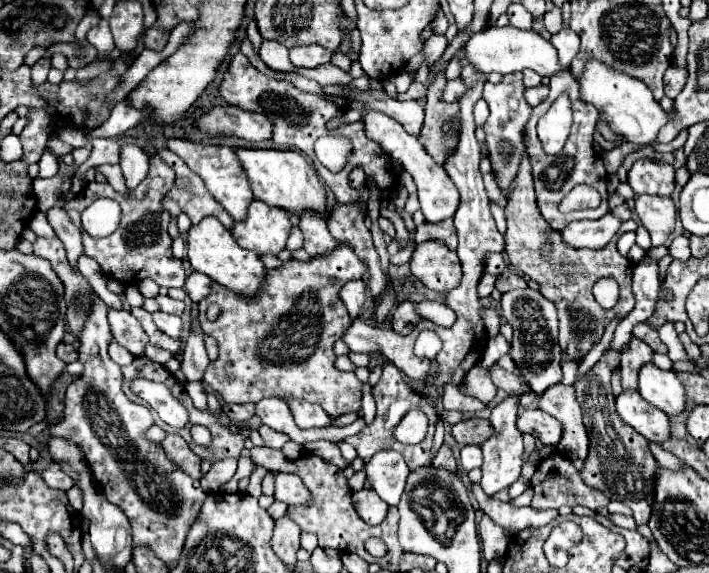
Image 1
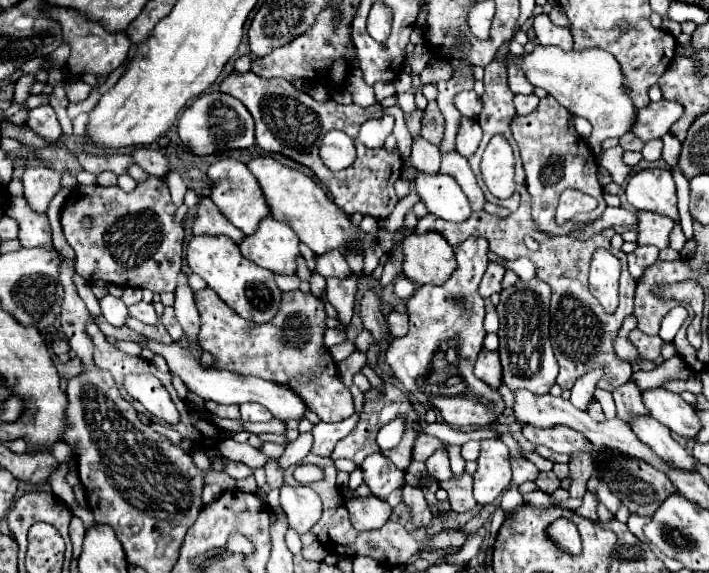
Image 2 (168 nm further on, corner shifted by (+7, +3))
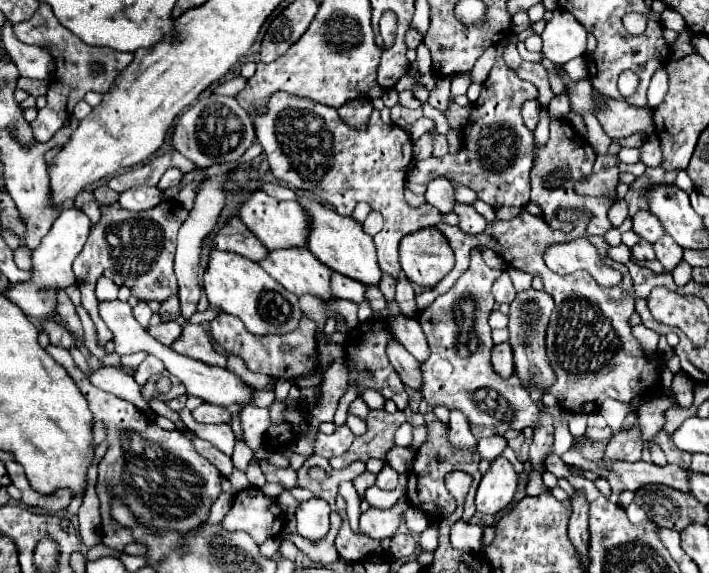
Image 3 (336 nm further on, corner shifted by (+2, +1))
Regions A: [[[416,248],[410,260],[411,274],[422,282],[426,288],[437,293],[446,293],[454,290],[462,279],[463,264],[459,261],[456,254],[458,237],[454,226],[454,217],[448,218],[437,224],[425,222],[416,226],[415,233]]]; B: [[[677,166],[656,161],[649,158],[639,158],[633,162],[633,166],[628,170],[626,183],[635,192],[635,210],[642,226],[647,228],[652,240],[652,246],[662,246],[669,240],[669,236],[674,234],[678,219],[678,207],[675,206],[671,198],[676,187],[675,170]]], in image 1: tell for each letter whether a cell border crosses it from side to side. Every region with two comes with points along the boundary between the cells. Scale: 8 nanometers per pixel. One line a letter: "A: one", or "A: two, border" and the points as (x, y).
A: two, border (417, 244), (423, 241), (437, 240), (455, 251)
B: two, border (635, 195), (639, 193), (655, 193), (670, 197)

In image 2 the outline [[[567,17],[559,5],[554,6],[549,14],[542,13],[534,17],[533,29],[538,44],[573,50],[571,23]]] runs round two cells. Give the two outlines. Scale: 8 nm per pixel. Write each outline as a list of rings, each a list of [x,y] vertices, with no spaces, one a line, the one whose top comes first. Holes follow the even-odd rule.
[[[559,5],[554,6],[553,10],[551,10],[551,12],[548,14],[548,17],[550,17],[550,21],[552,21],[556,25],[559,25],[559,27],[566,27],[567,29],[571,28],[571,23],[567,18],[568,16],[566,16]]]
[[[542,13],[534,17],[534,33],[538,44],[542,46],[561,47],[565,50],[573,50],[573,35],[570,29],[559,27],[550,21],[548,14]]]

